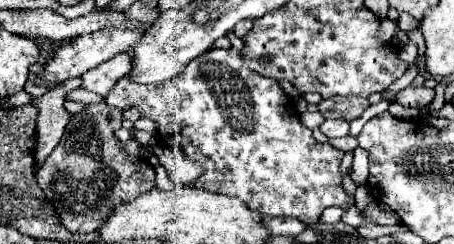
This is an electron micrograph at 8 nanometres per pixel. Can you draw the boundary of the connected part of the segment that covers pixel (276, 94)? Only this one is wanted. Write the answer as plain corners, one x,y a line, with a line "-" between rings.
212,48
210,52
194,58
174,80
162,84
138,84
131,78
122,78
105,99
108,106
118,110
138,108
142,118
150,118
158,124
160,144
180,148
190,160
204,164
204,174
194,184
196,188
220,192
226,196
238,196
248,204
252,212
258,212
264,220
276,216
298,218
304,224
316,222
328,206
350,208
350,200
340,180
342,152
330,144
318,144
312,138
300,118
292,100
286,98
280,84
256,72
250,72
242,62
242,56
232,50

